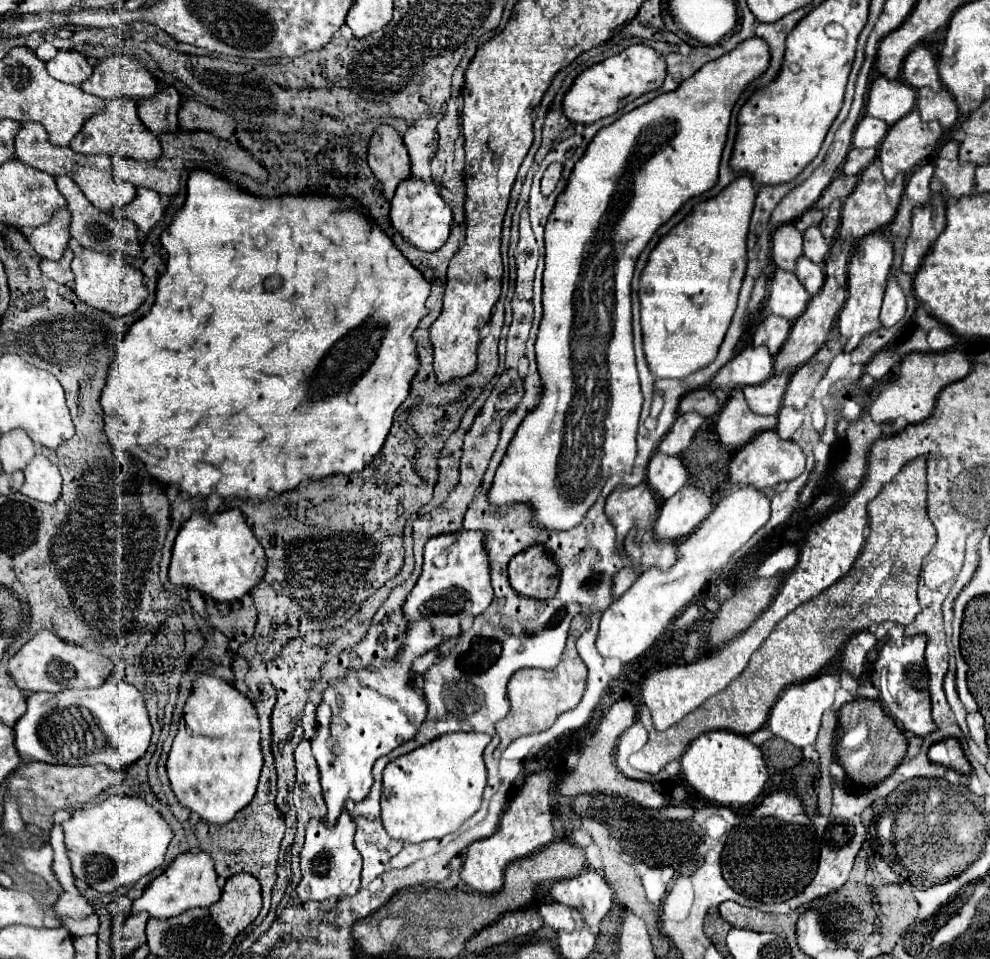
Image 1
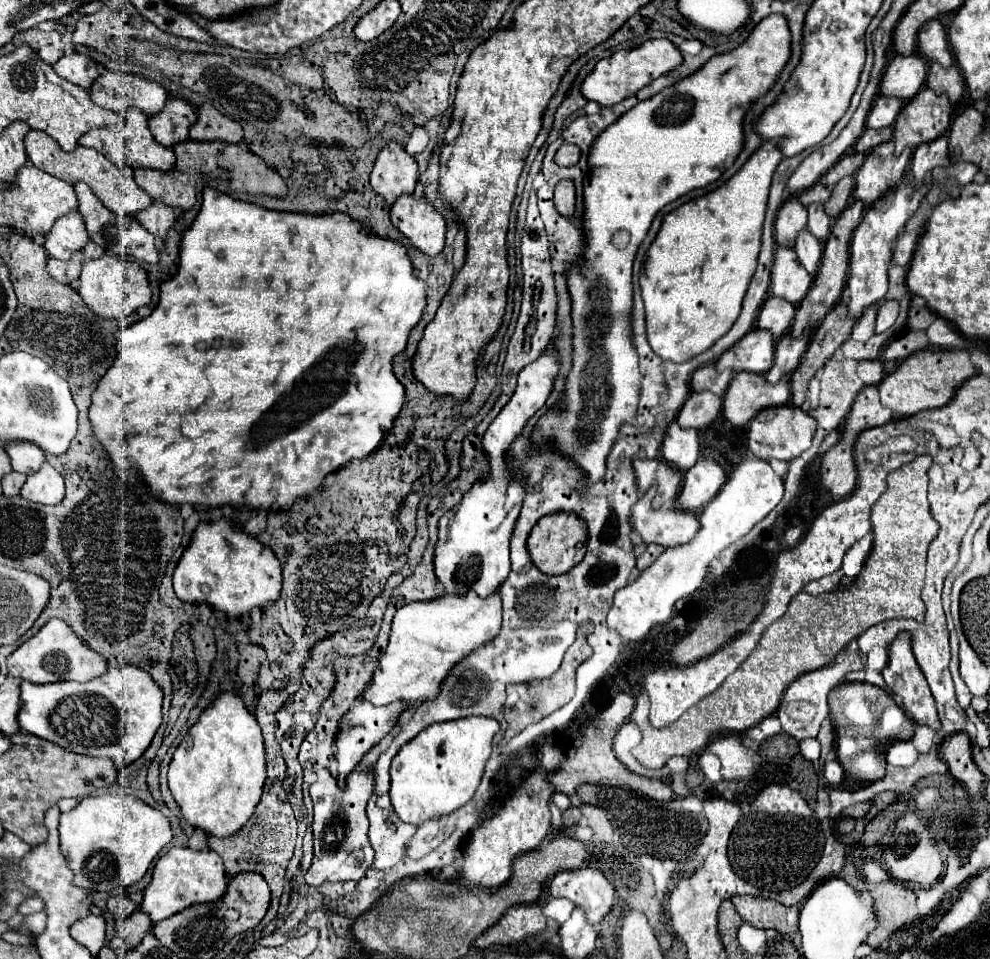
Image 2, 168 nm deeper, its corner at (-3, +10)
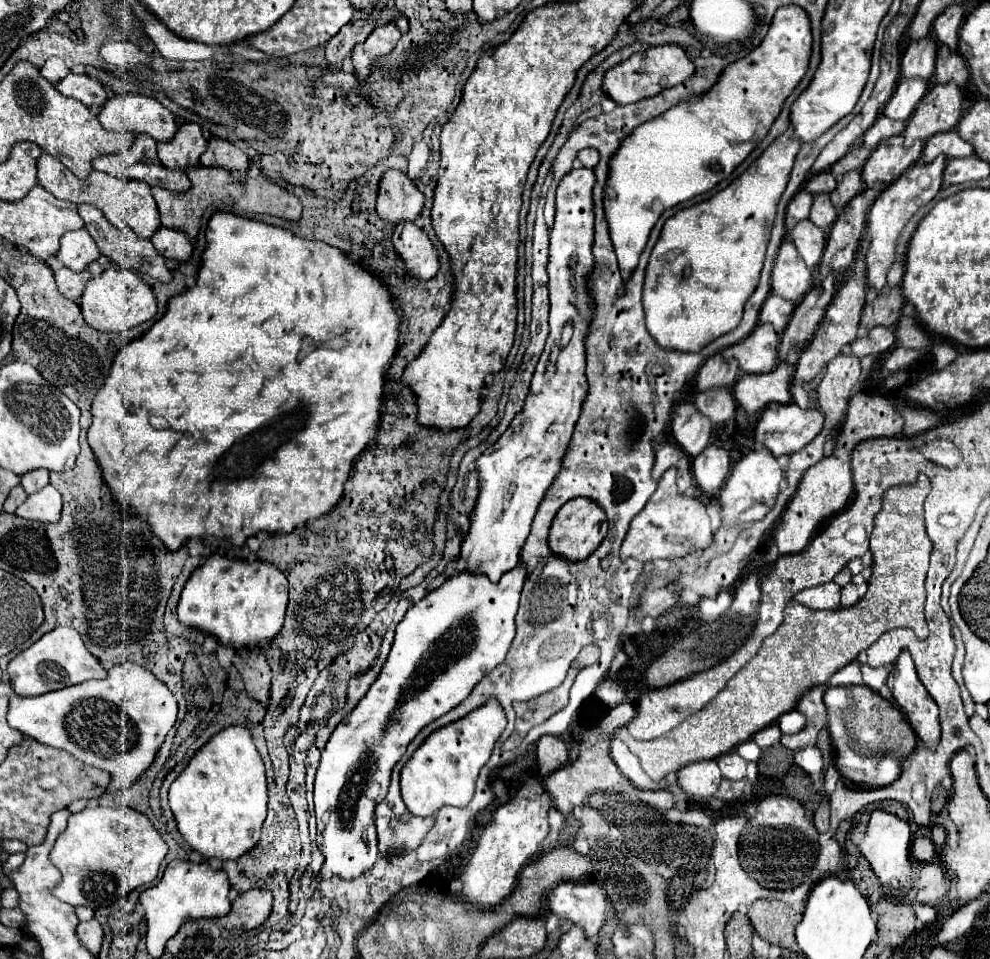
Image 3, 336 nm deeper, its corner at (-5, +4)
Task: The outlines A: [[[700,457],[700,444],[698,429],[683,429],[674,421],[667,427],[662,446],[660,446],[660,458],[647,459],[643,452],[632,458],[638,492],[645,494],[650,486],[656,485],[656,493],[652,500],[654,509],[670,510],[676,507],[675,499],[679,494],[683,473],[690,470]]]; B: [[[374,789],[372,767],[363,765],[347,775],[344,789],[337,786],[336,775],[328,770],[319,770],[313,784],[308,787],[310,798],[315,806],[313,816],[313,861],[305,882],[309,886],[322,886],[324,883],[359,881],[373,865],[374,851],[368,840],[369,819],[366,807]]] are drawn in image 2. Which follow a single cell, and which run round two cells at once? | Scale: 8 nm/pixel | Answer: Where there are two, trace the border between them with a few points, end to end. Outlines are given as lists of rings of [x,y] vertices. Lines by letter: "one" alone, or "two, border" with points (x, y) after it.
A: two, border (660, 457), (671, 465), (682, 473)
B: one

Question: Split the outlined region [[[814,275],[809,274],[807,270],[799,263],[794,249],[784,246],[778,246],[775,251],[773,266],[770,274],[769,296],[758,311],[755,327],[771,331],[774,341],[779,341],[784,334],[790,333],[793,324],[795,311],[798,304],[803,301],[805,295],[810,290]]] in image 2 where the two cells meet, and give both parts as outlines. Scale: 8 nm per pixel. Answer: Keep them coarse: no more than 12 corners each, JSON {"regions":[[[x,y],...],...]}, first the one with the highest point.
{"regions":[[[778,246],[769,295],[798,305],[814,275]],[[769,295],[755,327],[771,331],[774,341],[790,333],[796,307]]]}

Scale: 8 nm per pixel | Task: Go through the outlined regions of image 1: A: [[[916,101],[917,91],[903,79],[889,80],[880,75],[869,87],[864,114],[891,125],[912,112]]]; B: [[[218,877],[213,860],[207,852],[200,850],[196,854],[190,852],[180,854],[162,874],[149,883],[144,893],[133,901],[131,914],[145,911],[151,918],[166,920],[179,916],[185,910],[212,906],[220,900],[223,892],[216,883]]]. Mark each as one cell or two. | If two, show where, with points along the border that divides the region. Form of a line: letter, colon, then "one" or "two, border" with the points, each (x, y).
A: one
B: one

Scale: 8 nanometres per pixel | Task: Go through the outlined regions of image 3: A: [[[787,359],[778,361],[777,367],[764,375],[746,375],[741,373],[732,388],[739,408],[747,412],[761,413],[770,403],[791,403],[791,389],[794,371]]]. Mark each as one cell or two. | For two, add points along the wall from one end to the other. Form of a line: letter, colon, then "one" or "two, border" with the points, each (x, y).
A: one

